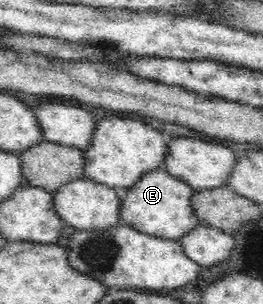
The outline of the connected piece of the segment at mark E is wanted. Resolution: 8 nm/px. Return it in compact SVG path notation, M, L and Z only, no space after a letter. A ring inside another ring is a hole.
M160 168L143 173L131 187L120 192L119 216L129 226L147 235L179 240L199 224L191 207L191 186Z

